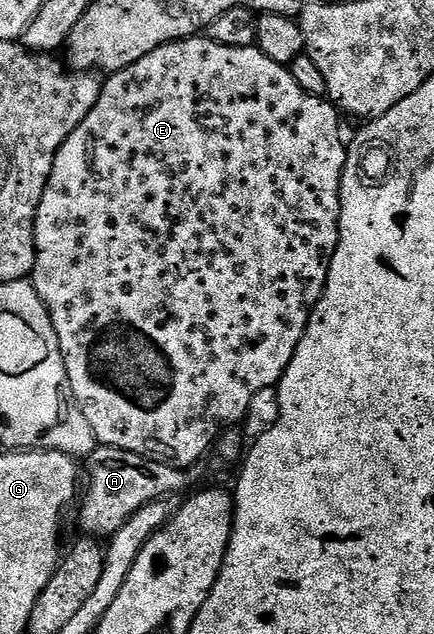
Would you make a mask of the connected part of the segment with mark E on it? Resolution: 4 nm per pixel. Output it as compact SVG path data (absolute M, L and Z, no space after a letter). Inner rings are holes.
M199 35L187 37L185 41L173 41L170 45L160 47L144 59L124 67L119 73L111 73L102 81L100 99L96 99L96 107L88 111L88 115L68 135L68 139L60 147L56 159L52 163L52 175L48 175L48 183L44 187L44 195L40 199L40 207L36 211L36 223L34 224L34 246L36 247L36 263L32 274L32 284L40 299L46 305L48 315L52 319L52 327L58 336L60 351L64 359L64 367L68 375L70 390L74 393L76 403L88 419L88 427L94 433L95 442L99 446L112 449L123 449L129 453L135 453L141 457L150 457L154 461L169 461L172 467L177 469L189 469L191 465L197 465L203 459L206 452L211 452L212 446L217 442L220 434L227 427L237 426L238 421L246 417L250 404L254 401L257 393L265 389L273 390L281 381L288 363L292 363L292 355L296 355L296 347L308 327L308 319L316 307L316 303L322 297L322 292L328 279L330 260L338 246L338 216L342 210L340 203L340 191L342 190L342 172L346 166L347 146L342 145L342 133L338 130L339 110L330 104L326 97L313 97L304 92L300 83L292 79L289 68L280 63L272 63L268 55L264 55L257 47L245 49L244 47L224 47L220 43L210 40L209 36Z

